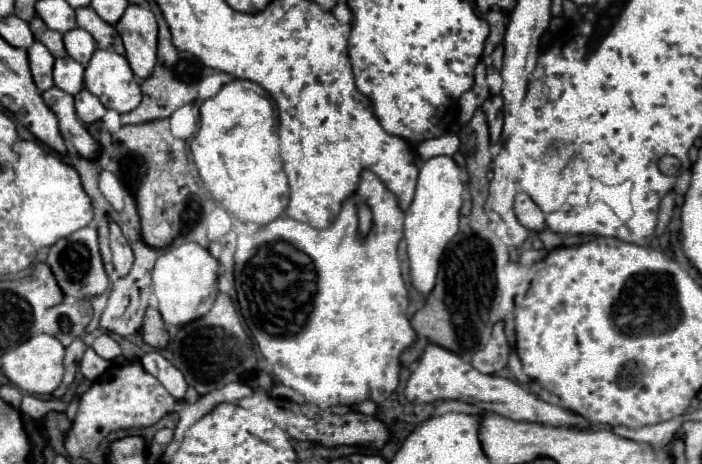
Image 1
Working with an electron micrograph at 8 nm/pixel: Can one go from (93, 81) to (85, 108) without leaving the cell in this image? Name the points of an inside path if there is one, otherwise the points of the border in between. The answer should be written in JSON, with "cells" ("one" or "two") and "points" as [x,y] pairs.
{"cells":"two","points":[[83,88],[88,89],[92,95],[96,95],[100,103],[107,110]]}

